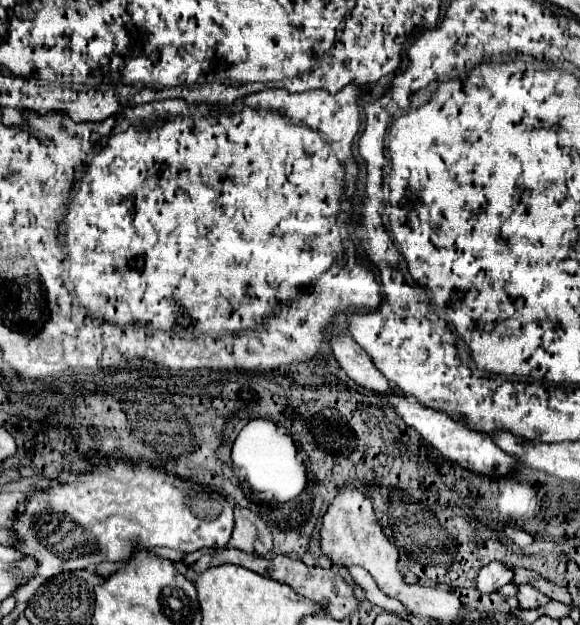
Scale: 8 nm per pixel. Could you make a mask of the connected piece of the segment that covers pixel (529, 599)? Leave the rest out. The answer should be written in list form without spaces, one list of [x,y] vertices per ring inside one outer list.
[[[518,585],[518,601],[522,609],[538,609],[544,607],[550,601],[550,597],[542,595],[532,585]]]

